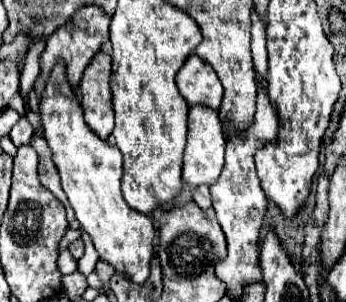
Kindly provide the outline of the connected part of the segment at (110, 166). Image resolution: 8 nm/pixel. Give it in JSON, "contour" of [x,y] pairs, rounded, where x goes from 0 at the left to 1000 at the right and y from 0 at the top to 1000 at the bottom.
{"contour":[[[168,199],[150,225],[127,311],[116,318],[110,364],[179,629],[191,636],[231,748],[260,775],[289,861],[318,868],[335,901],[370,907],[387,934],[416,940],[434,914],[434,861],[445,848],[445,742],[434,715],[382,695],[353,656],[353,510],[335,483],[277,450],[243,404],[231,331],[191,258],[185,199]]]}

